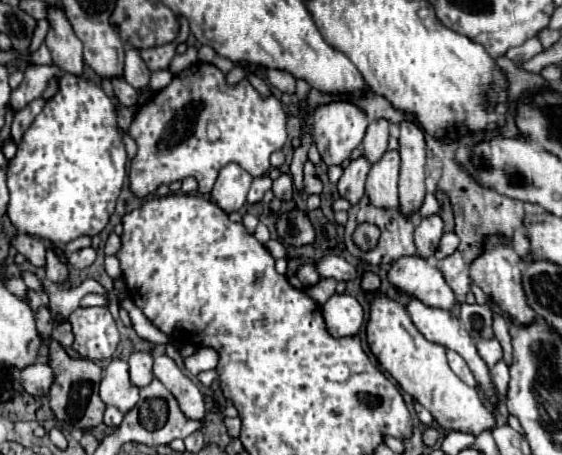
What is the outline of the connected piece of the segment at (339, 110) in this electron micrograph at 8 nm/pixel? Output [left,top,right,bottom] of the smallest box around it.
[310,101,368,165]

